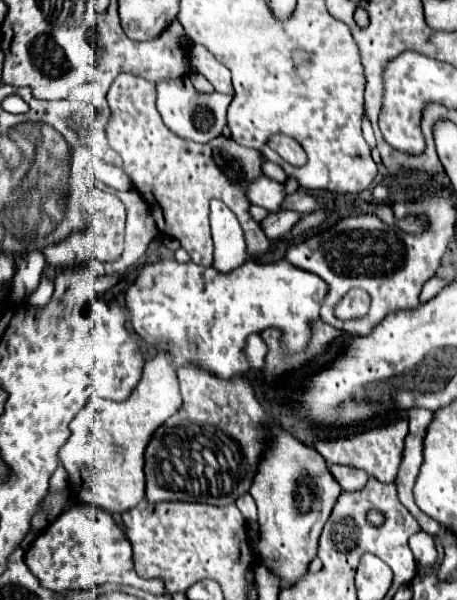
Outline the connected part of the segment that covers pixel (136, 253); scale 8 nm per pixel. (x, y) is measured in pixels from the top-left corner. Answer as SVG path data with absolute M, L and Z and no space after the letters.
M98 182L98 188L110 190L126 204L126 252L120 260L101 263L91 259L87 264L98 276L122 274L122 272L126 272L126 268L136 264L146 254L148 244L158 234L158 228L156 228L156 222L148 210L148 204L144 202L144 198L136 190L118 192L118 190L104 186L102 182Z

